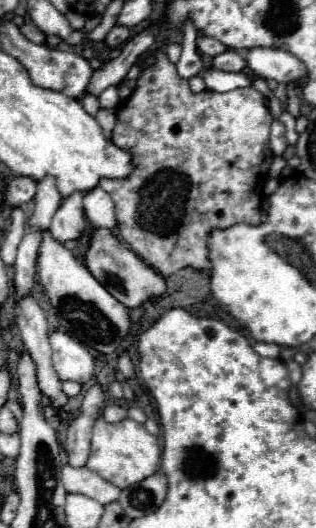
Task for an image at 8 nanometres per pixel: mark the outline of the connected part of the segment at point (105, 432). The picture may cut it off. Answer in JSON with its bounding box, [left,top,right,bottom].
[87,418,161,488]

